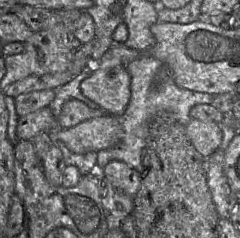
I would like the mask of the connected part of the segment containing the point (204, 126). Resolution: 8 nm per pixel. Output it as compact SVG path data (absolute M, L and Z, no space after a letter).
M191 119L186 131L192 144L203 157L208 158L220 148L223 138L221 124L215 121Z

